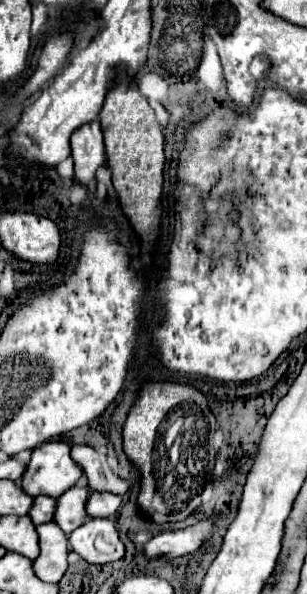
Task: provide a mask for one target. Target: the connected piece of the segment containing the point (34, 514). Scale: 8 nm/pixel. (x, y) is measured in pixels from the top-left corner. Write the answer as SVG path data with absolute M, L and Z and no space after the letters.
M38 495L34 499L34 505L30 509L30 517L32 517L34 525L42 525L42 523L52 521L54 513L56 513L56 499L46 497L46 495Z

